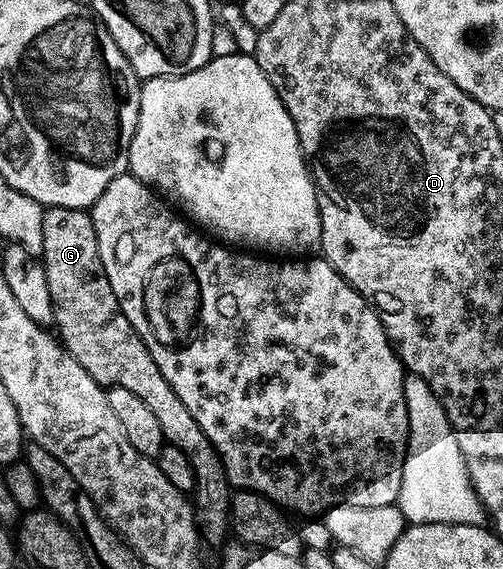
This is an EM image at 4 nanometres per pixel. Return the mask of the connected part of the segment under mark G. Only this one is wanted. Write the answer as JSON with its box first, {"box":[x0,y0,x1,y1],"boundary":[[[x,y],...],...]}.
{"box":[41,206,233,547],"boundary":[[[60,206],[44,209],[41,264],[49,280],[49,296],[55,309],[54,329],[63,349],[68,350],[77,364],[81,364],[81,368],[85,368],[85,372],[89,372],[100,386],[129,388],[133,396],[141,396],[141,400],[153,408],[153,416],[161,420],[164,439],[181,448],[185,460],[189,460],[193,468],[193,509],[202,541],[206,545],[208,542],[211,546],[222,547],[228,541],[227,534],[229,538],[233,487],[227,480],[221,456],[215,451],[209,436],[201,432],[201,424],[193,420],[193,412],[181,404],[169,380],[161,376],[161,368],[157,368],[149,348],[145,348],[121,312],[117,296],[113,296],[113,288],[109,288],[109,276],[105,276],[101,252],[97,248],[97,232],[86,209]]]}

